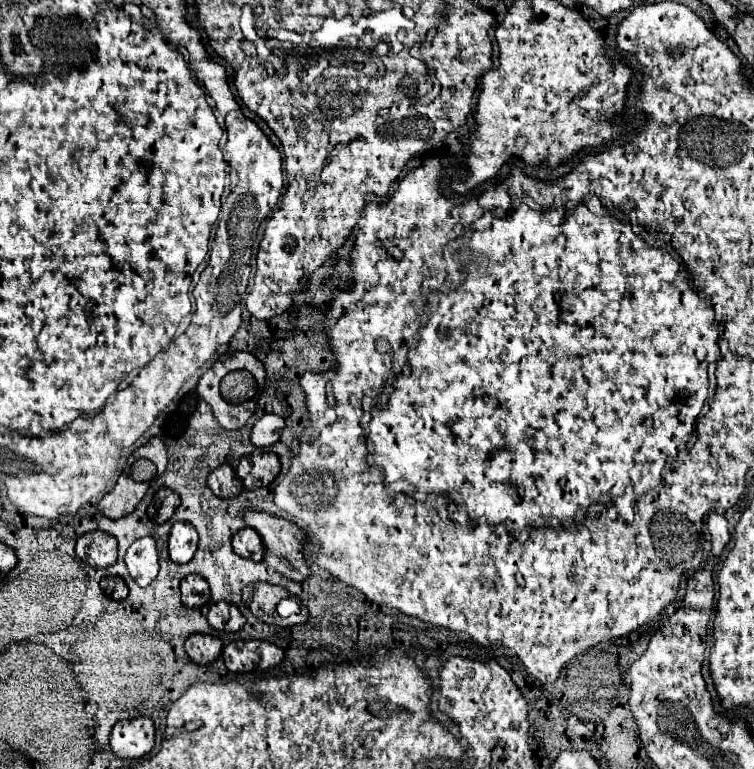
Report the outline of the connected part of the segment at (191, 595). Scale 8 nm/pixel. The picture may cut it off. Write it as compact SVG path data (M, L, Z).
M187 575L181 581L181 601L187 607L201 607L209 601L209 585L199 575Z

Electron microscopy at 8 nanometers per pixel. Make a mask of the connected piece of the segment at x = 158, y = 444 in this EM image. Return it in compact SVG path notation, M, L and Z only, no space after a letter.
M149 439L147 445L139 447L139 449L131 455L131 461L143 459L143 457L151 459L151 461L157 465L157 471L165 471L165 467L167 467L167 447L163 445L161 439Z

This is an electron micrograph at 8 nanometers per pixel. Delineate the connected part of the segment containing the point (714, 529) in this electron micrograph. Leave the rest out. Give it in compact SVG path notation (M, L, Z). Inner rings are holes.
M710 513L707 516L707 529L711 536L711 543L713 543L713 556L720 556L723 547L729 541L729 529L727 529L727 519L723 515L717 513Z

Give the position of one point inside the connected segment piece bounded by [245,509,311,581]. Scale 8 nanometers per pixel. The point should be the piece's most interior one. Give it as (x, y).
(284, 541)

